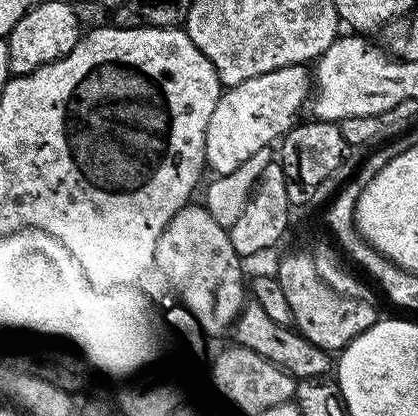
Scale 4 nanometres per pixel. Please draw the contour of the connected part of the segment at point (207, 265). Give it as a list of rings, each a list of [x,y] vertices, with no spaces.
[[[191,202],[186,205],[186,207],[180,209],[176,215],[172,217],[172,219],[168,222],[168,226],[164,230],[164,234],[160,238],[160,242],[158,243],[158,253],[154,256],[154,268],[157,271],[162,271],[164,275],[166,275],[166,284],[170,287],[170,292],[175,296],[177,303],[181,305],[181,307],[186,308],[188,311],[195,316],[198,320],[199,324],[202,327],[203,332],[207,337],[213,338],[213,336],[222,336],[231,331],[234,325],[237,324],[239,316],[242,315],[243,308],[247,307],[248,299],[246,300],[246,294],[248,296],[248,288],[247,285],[242,285],[242,264],[243,261],[240,259],[238,255],[238,251],[232,246],[232,242],[230,241],[230,233],[227,229],[222,228],[220,226],[220,222],[216,222],[216,218],[212,218],[212,214],[208,214],[208,210],[201,203]]]

